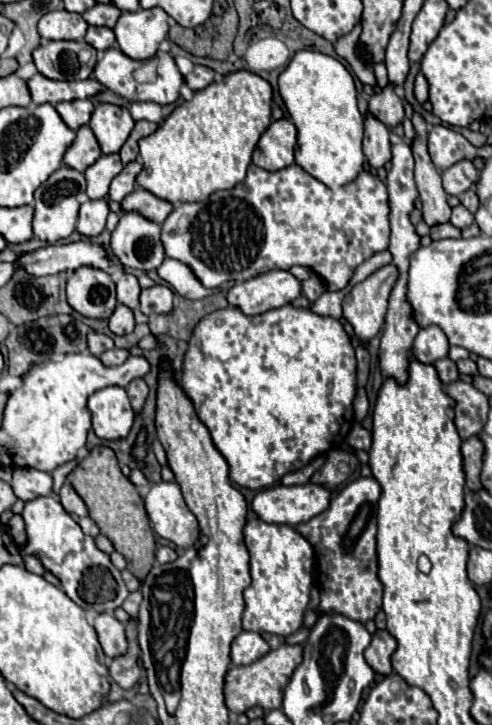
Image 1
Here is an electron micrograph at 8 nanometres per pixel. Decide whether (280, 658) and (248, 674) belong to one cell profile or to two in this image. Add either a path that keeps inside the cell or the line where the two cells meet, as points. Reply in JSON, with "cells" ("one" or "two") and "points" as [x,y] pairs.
{"cells":"one","points":[[263,662]]}

